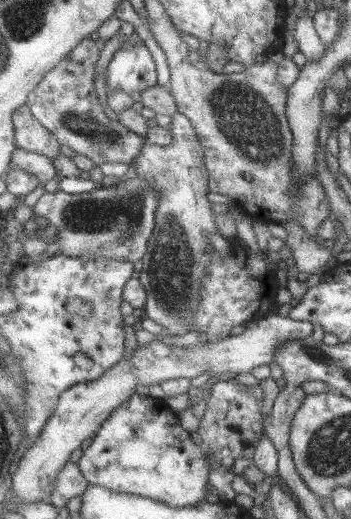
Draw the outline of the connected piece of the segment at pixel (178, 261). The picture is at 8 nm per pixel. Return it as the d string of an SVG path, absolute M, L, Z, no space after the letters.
M181 112L171 116L175 144L169 147L145 143L135 159L136 174L148 179L158 191L156 229L138 277L148 293L146 315L166 329L167 336L187 335L202 305L202 281L214 259L209 233L217 232L214 203L209 201L210 175L194 124Z

